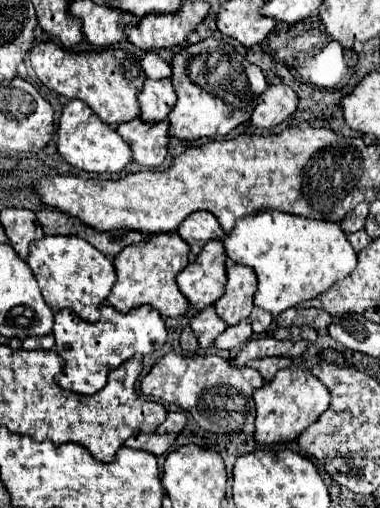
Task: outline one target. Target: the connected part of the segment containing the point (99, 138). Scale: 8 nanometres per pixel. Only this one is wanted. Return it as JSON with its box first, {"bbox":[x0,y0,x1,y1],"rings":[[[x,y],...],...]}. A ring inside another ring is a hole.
{"bbox":[57,99,131,173],"rings":[[[79,99],[69,101],[61,111],[57,127],[57,151],[69,165],[91,173],[119,173],[131,161],[129,145],[121,139],[121,135],[117,135],[113,127],[105,125],[93,113],[93,109]]]}

